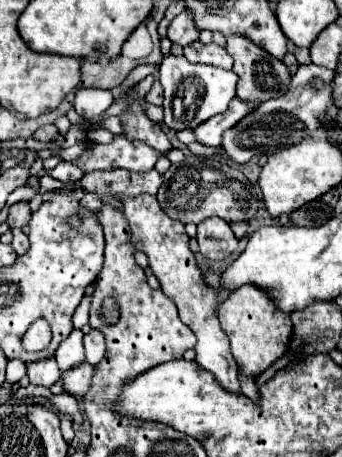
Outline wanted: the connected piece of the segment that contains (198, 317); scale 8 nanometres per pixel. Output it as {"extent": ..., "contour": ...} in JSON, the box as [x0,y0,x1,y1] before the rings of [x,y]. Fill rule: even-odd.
{"extent":[120,196,240,392],"contour":[[[120,196],[120,200],[124,202],[122,212],[130,222],[132,244],[148,256],[150,268],[152,268],[154,276],[160,280],[164,294],[174,300],[174,304],[178,308],[178,314],[180,314],[180,320],[198,338],[196,362],[202,368],[206,368],[208,372],[212,372],[216,376],[216,380],[222,384],[222,388],[232,390],[232,392],[240,392],[238,366],[236,366],[236,360],[230,352],[228,336],[220,328],[218,316],[216,316],[216,310],[220,306],[218,292],[212,290],[210,286],[206,286],[202,270],[198,268],[196,258],[188,248],[188,236],[184,232],[184,224],[168,218],[162,212],[162,208],[158,206],[156,196],[136,196],[136,198]]]}

